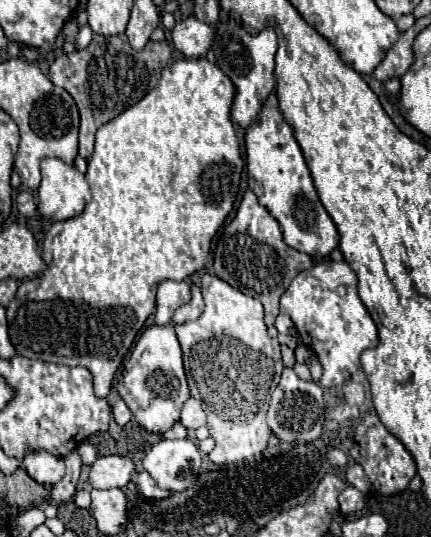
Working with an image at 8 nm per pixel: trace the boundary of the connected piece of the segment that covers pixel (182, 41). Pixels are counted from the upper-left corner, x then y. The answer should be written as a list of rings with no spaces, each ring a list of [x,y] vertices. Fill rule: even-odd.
[[[190,16],[182,22],[176,22],[176,26],[172,30],[174,48],[180,50],[186,58],[204,56],[212,44],[212,36],[214,36],[212,28],[194,16]]]

